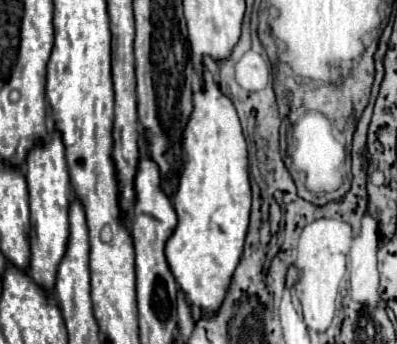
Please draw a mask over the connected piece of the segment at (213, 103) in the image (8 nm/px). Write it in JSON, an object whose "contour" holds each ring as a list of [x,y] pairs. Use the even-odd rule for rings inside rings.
{"contour":[[[204,67],[204,87],[192,95],[194,109],[188,127],[184,129],[184,171],[180,175],[178,191],[174,195],[174,209],[178,215],[178,225],[166,243],[168,263],[172,273],[186,293],[186,301],[196,303],[204,315],[218,311],[226,289],[230,285],[232,273],[240,261],[244,237],[248,231],[250,217],[250,181],[248,181],[248,153],[242,127],[232,101],[220,91],[212,73]]]}

